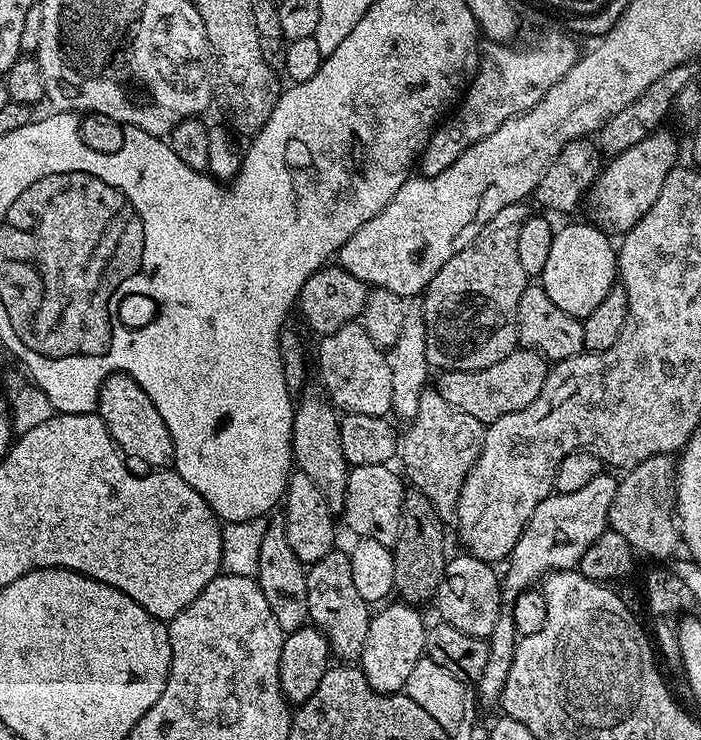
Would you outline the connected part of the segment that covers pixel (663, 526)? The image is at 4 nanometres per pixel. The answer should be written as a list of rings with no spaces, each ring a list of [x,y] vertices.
[[[651,456],[646,458],[646,462],[638,462],[638,466],[627,469],[623,476],[617,483],[614,502],[608,511],[609,529],[622,534],[637,553],[645,552],[656,560],[665,561],[675,557],[676,547],[681,547],[682,537],[674,515],[676,494],[673,457]]]

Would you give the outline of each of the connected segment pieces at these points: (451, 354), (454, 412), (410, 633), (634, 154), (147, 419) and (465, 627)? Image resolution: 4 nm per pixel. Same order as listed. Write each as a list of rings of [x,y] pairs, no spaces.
[[[527,203],[511,204],[498,210],[490,222],[434,278],[422,293],[426,326],[426,358],[440,372],[482,370],[502,362],[518,347],[516,319],[518,298],[526,290],[530,277],[518,254],[518,234],[527,222]]]
[[[425,390],[420,395],[418,410],[414,419],[403,429],[402,439],[398,444],[398,460],[404,463],[403,471],[408,471],[407,479],[412,479],[411,487],[422,493],[441,514],[451,513],[455,509],[462,482],[474,466],[482,450],[486,425],[478,422],[471,414],[450,406],[442,394],[435,390]]]
[[[408,602],[395,603],[373,615],[370,634],[366,634],[366,646],[362,646],[358,661],[358,667],[366,674],[366,682],[370,682],[375,692],[404,692],[410,672],[425,655],[426,623],[420,617],[421,609]]]
[[[664,131],[651,132],[646,138],[642,138],[642,142],[611,157],[608,164],[601,167],[600,174],[588,189],[586,197],[587,219],[601,232],[626,233],[644,217],[650,206],[654,206],[658,193],[662,191],[662,182],[666,182],[666,174],[677,167],[676,155],[680,152],[675,138]]]
[[[113,372],[103,380],[99,388],[96,413],[102,417],[116,447],[125,457],[132,457],[152,470],[164,470],[175,463],[174,442],[170,430],[167,429],[166,422],[154,402],[151,402],[149,395],[134,382],[132,376]]]
[[[471,554],[456,556],[444,565],[442,582],[438,582],[438,590],[434,597],[434,605],[440,611],[439,619],[443,623],[454,626],[454,630],[462,630],[462,634],[489,637],[502,615],[502,580],[495,572],[493,565],[487,560],[480,560]]]

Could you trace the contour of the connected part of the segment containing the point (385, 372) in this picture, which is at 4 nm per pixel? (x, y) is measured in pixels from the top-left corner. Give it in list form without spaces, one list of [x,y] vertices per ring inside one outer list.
[[[353,322],[334,330],[323,337],[320,343],[320,376],[324,379],[323,391],[337,409],[345,413],[370,414],[387,417],[392,412],[394,389],[390,387],[390,366],[385,349],[374,346],[370,342],[370,334],[366,334],[363,323]]]

